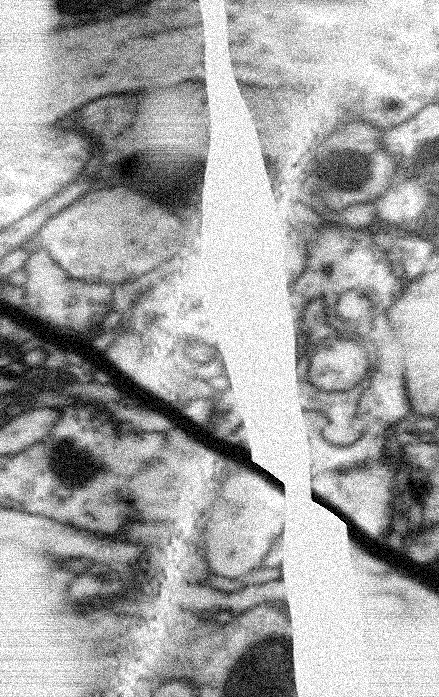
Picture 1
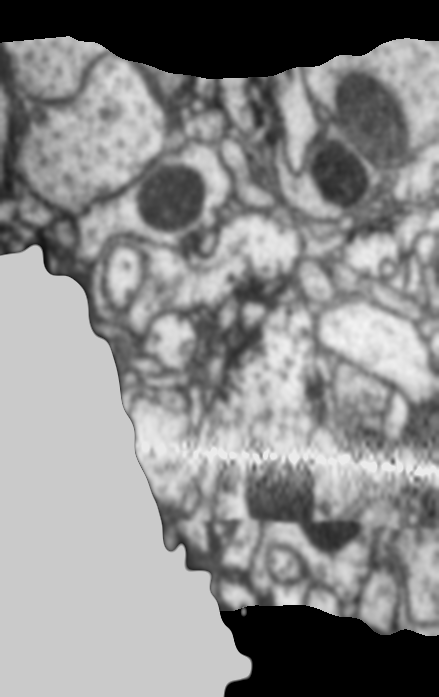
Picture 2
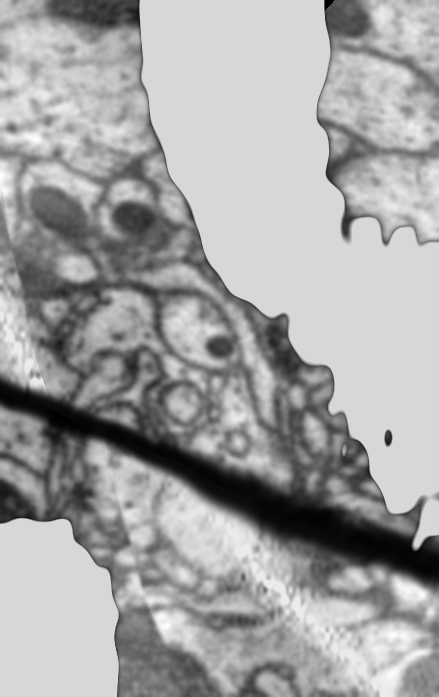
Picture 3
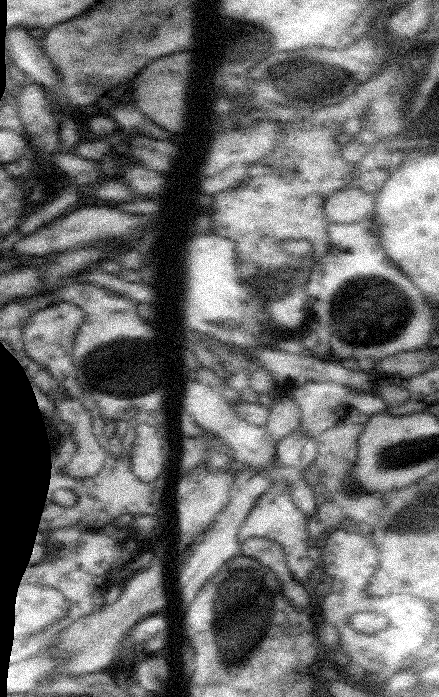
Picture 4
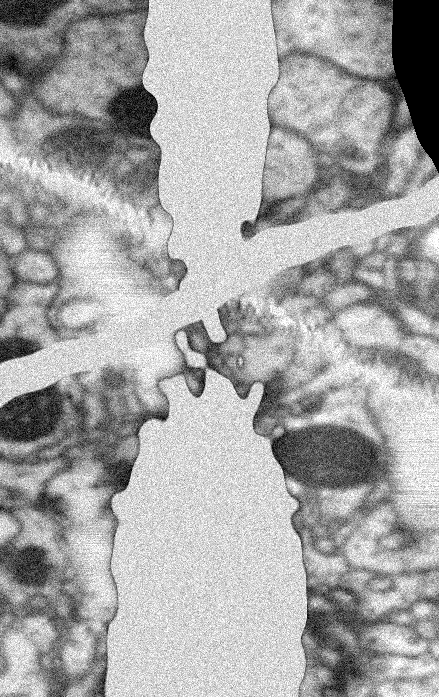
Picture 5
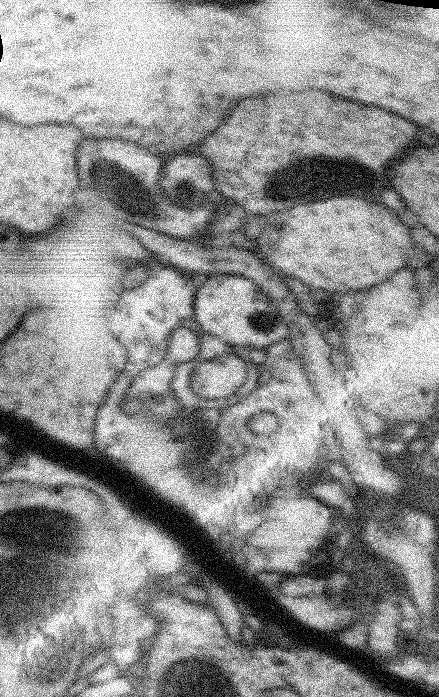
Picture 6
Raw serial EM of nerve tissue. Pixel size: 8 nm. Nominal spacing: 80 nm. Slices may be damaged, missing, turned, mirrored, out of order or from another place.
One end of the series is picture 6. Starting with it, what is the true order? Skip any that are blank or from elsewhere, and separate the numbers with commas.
6, 3, 1, 2, 5, 4

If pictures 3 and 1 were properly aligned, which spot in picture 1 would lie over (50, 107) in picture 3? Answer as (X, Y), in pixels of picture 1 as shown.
(437, 62)

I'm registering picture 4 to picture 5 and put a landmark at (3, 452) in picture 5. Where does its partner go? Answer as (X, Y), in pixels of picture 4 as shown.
(387, 360)

